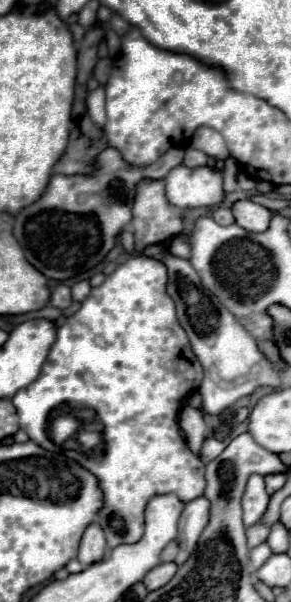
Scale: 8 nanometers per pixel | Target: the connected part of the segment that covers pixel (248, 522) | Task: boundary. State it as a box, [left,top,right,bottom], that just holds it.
[243,475,269,527]

